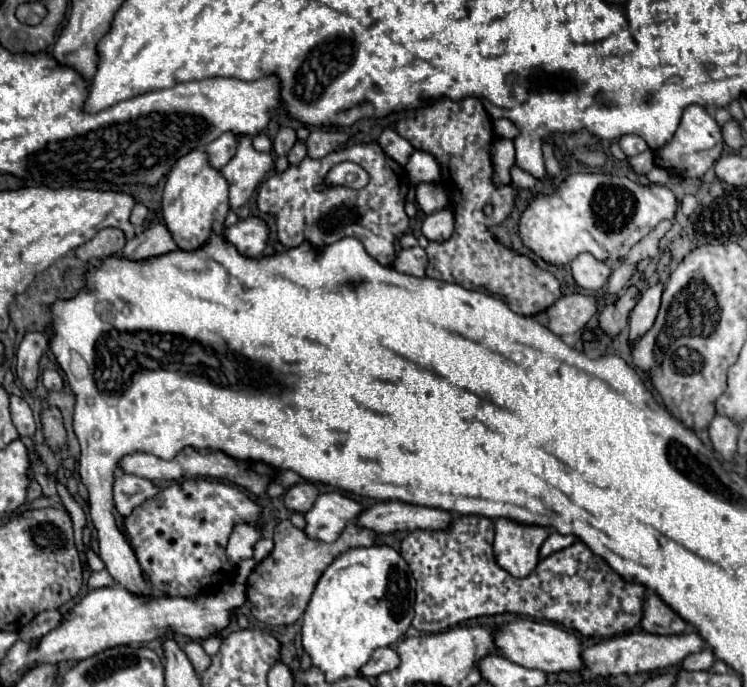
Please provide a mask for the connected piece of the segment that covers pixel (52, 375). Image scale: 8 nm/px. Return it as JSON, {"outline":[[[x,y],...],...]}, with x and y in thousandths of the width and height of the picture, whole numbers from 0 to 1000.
{"outline":[[[62,539],[59,547],[56,547],[56,556],[59,556],[62,568],[67,568],[67,571],[86,565],[86,553],[83,553],[83,547],[80,547],[78,539]]]}

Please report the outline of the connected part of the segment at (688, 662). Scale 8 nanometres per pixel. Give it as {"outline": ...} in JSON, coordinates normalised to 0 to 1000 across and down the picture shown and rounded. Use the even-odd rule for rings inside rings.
{"outline":[[[942,943],[940,949],[921,952],[913,964],[913,972],[916,975],[950,975],[953,967],[956,967],[956,949],[950,943]]]}

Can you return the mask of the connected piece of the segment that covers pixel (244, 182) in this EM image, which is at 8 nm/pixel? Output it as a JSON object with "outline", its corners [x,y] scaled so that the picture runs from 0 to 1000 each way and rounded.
{"outline":[[[335,198],[319,201],[319,218],[313,230],[295,247],[295,253],[303,259],[308,271],[308,309],[303,317],[303,329],[319,323],[316,306],[324,303],[337,288],[337,282],[343,279],[345,268],[364,245],[364,239],[367,239],[364,224],[343,221],[337,215]]]}

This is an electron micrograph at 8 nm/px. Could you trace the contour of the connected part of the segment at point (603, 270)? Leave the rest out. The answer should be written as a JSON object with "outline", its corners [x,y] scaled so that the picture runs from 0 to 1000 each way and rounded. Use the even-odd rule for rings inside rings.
{"outline":[[[776,370],[771,378],[766,378],[766,402],[776,419],[803,422],[814,410],[817,390],[811,381],[803,381],[790,370]]]}

